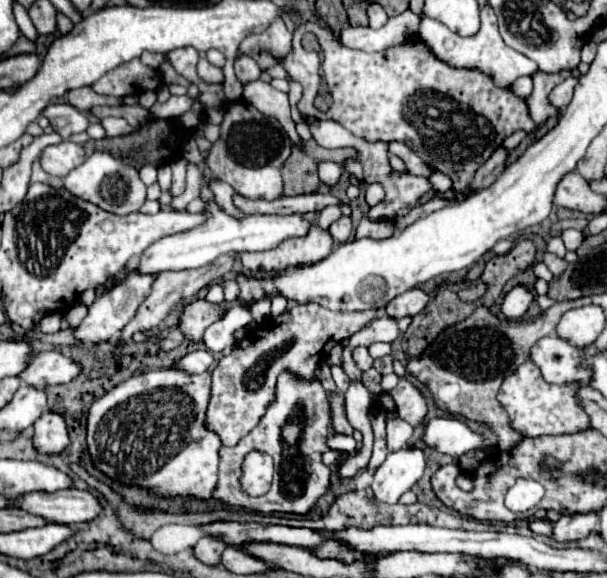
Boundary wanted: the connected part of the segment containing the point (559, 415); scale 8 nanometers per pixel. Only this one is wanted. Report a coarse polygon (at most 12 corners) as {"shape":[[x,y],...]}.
{"shape":[[533,361],[501,385],[521,437],[589,429],[579,385],[551,385]]}

